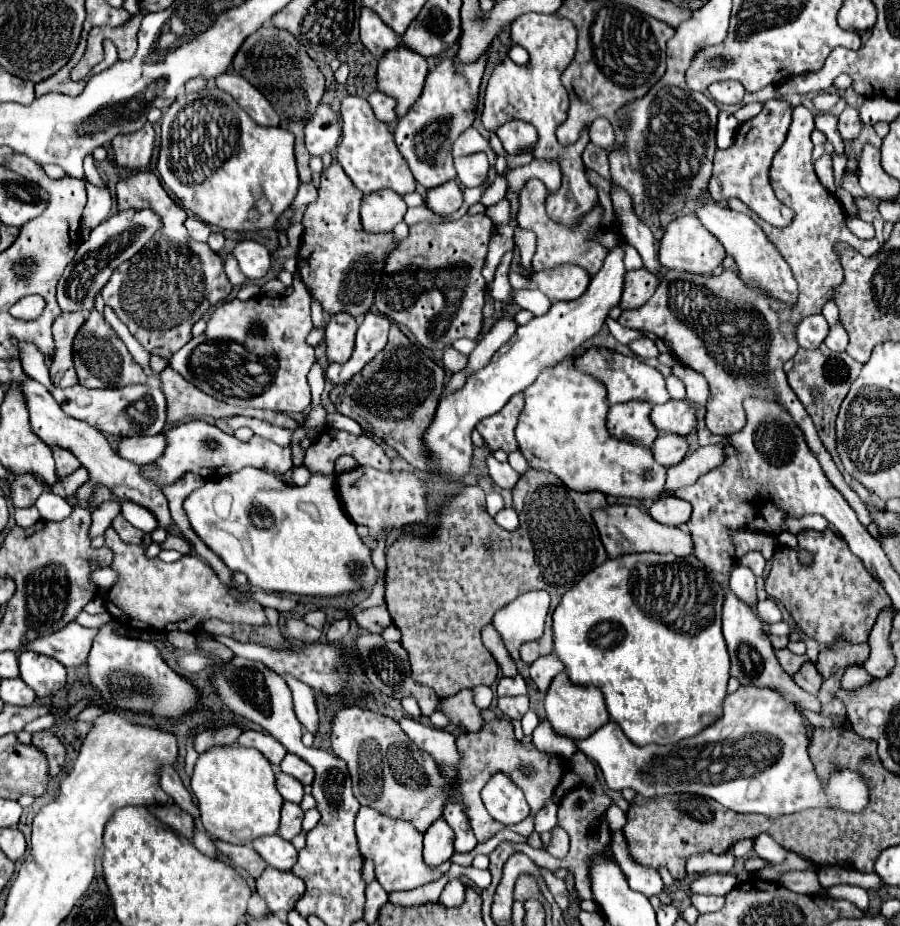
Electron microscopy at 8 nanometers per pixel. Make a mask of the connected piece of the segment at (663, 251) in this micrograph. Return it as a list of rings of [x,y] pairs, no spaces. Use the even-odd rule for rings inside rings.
[[[680,216],[672,220],[660,240],[660,264],[664,268],[676,268],[686,270],[694,274],[710,274],[726,256],[726,250],[722,250],[722,244],[698,222],[696,216]]]

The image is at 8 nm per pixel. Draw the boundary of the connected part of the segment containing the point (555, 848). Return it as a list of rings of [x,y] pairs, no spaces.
[[[552,828],[552,840],[550,844],[546,846],[546,850],[554,856],[554,858],[566,858],[568,854],[568,834],[566,832],[560,832],[560,828]]]

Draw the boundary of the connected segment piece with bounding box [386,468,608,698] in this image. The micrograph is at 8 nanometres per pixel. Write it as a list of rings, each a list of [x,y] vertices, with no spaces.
[[[528,470],[520,476],[512,488],[514,510],[520,516],[520,526],[514,532],[506,532],[496,526],[488,516],[484,506],[484,490],[480,486],[464,486],[464,492],[442,504],[438,510],[440,524],[432,536],[402,532],[400,538],[386,550],[388,572],[386,572],[386,606],[392,616],[392,622],[402,632],[402,646],[410,654],[412,676],[430,686],[438,698],[448,698],[462,688],[492,686],[498,674],[498,664],[492,654],[480,642],[482,626],[492,622],[494,612],[512,602],[524,592],[546,590],[552,596],[550,610],[560,602],[566,590],[586,572],[608,560],[608,554],[600,542],[598,528],[594,526],[592,510],[608,506],[606,494],[588,492],[578,494],[570,490],[562,480],[550,472]]]

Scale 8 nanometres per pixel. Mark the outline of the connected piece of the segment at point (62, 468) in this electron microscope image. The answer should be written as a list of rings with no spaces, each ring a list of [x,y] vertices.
[[[52,446],[52,454],[54,454],[54,460],[56,460],[58,478],[66,478],[82,466],[78,462],[78,458],[74,458],[74,454],[70,454],[70,450],[58,450],[58,446]]]

